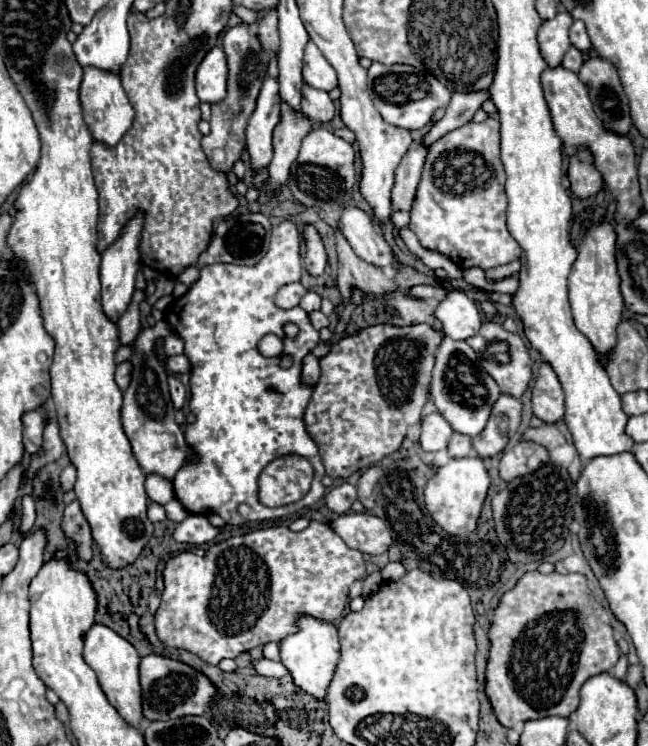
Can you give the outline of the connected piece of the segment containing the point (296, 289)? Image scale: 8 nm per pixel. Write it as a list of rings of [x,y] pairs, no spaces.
[[[288,283],[288,285],[284,285],[284,287],[278,289],[278,293],[276,293],[276,305],[280,309],[292,309],[292,307],[296,307],[300,303],[300,299],[304,297],[304,293],[306,293],[306,289],[300,283]]]

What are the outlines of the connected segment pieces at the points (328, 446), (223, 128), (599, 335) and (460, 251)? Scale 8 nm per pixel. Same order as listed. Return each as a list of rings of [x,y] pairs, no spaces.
[[[428,325],[418,327],[366,327],[360,333],[340,339],[332,351],[320,359],[322,375],[314,387],[314,395],[304,411],[304,425],[320,451],[326,473],[332,479],[348,479],[352,473],[362,471],[382,457],[400,449],[402,439],[410,425],[420,423],[422,407],[430,385],[434,367],[434,351],[440,345],[440,333]]]
[[[246,23],[232,27],[222,37],[224,53],[228,57],[228,95],[224,101],[212,105],[212,119],[210,119],[210,135],[202,139],[202,149],[210,161],[210,165],[216,171],[228,173],[234,165],[234,161],[240,159],[240,153],[244,149],[244,127],[256,107],[256,99],[262,87],[262,81],[266,79],[268,61],[270,57],[262,47],[258,47],[258,37],[250,33],[250,27]]]
[[[596,221],[586,229],[586,235],[578,247],[576,263],[572,265],[568,289],[576,327],[592,341],[596,351],[602,355],[602,363],[606,363],[606,355],[616,343],[616,325],[622,321],[624,311],[620,275],[616,267],[616,231],[608,221]]]
[[[488,117],[482,123],[466,123],[450,135],[444,135],[430,145],[422,179],[416,189],[416,197],[410,209],[410,229],[418,235],[422,247],[438,251],[450,257],[460,269],[480,267],[492,269],[520,259],[520,245],[506,229],[506,193],[504,193],[506,173],[500,163],[500,121]]]

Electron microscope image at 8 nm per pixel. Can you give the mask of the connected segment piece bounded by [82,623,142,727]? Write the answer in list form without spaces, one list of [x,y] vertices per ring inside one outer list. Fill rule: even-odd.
[[[94,623],[84,633],[82,639],[84,639],[84,661],[98,675],[100,687],[106,693],[108,701],[132,727],[140,727],[142,723],[142,699],[140,699],[140,681],[138,681],[140,655],[124,637],[120,637],[116,631],[100,623]]]

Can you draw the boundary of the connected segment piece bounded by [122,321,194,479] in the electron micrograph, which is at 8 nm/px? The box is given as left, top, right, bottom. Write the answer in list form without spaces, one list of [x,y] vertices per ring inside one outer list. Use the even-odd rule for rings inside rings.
[[[158,321],[154,327],[148,327],[148,329],[142,329],[136,337],[136,341],[132,343],[132,355],[128,357],[128,363],[132,365],[132,381],[130,381],[130,387],[124,391],[124,405],[122,405],[122,425],[124,425],[124,433],[126,437],[130,439],[130,445],[132,445],[132,451],[142,467],[144,473],[158,473],[166,479],[174,479],[178,467],[182,467],[182,463],[190,457],[194,457],[190,453],[190,449],[186,447],[186,441],[184,441],[184,435],[180,431],[180,427],[176,425],[174,421],[174,407],[172,407],[172,401],[170,401],[170,393],[168,393],[168,381],[166,381],[166,371],[164,367],[160,365],[158,357],[154,355],[154,343],[158,337],[168,337],[170,333],[170,327],[168,323],[164,321]]]

